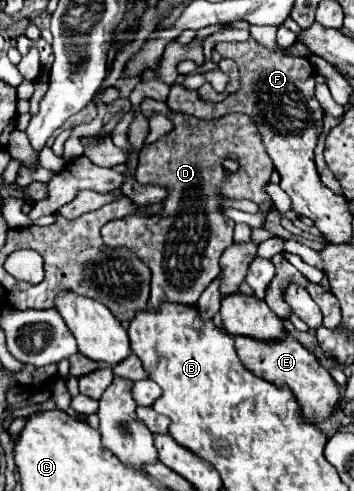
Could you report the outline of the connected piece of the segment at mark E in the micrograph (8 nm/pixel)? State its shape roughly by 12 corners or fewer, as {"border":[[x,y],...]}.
{"border":[[290,333],[238,335],[254,375],[292,389],[308,421],[338,405],[334,379]]}

